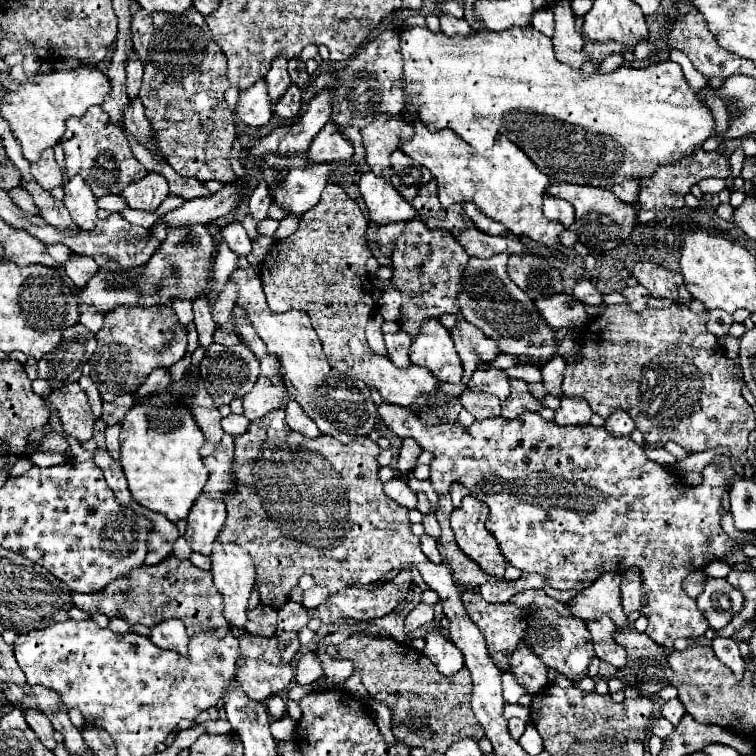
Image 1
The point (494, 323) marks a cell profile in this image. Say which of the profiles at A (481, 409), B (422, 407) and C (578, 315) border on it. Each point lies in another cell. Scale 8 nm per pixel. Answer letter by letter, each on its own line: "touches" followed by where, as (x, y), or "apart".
A: apart
B: apart
C: touches (542, 316)

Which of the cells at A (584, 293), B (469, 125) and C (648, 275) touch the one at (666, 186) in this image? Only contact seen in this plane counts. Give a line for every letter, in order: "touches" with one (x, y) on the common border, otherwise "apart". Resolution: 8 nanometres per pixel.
A: apart
B: touches (677, 160)
C: apart

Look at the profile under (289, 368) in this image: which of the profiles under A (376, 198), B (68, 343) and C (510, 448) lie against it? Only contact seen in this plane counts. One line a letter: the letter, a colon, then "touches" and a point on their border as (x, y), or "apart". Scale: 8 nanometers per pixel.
A: apart
B: apart
C: touches (378, 414)

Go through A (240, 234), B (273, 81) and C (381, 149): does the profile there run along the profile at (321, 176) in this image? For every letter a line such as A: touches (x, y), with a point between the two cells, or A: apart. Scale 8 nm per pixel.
A: apart
B: apart
C: apart

